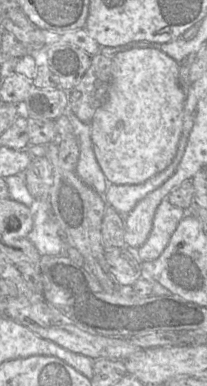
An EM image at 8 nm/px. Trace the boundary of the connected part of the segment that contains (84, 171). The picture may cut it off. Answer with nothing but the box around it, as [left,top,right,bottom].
[64,109,109,195]

